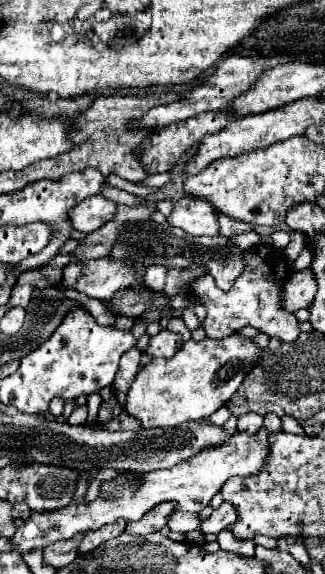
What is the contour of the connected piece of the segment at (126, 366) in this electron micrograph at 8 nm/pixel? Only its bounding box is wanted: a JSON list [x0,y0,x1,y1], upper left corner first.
[114,347,142,405]

